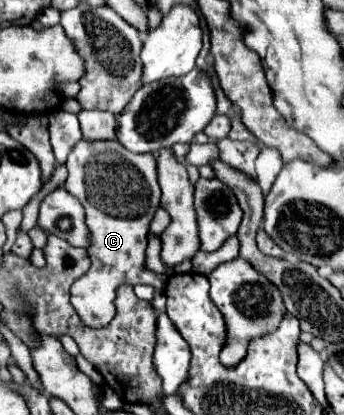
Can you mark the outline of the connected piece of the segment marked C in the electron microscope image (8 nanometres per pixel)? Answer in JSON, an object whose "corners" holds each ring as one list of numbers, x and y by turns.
{"corners":[[82,139,72,147,66,169,68,169,68,179,64,187,82,203,86,211,84,221,90,231,88,255,92,259,90,271,84,277,76,279,72,285,72,305,88,327,104,327,112,321,116,313,114,297,116,297,116,287,120,283,128,283,128,285,142,283,142,285,152,285,154,289,162,289,168,281,166,275,150,273,144,267,150,221,156,209,160,207,160,187,156,181,156,157,154,153,132,153,118,139,110,139,110,141,84,141]]}

